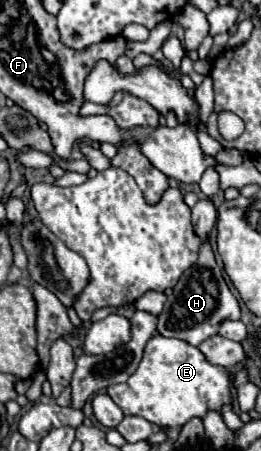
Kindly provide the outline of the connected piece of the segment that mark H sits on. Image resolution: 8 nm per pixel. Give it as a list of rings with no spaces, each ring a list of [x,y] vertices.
[[[205,242],[199,250],[197,262],[179,278],[163,312],[157,316],[157,332],[167,338],[179,338],[191,346],[199,346],[203,340],[217,334],[219,324],[227,318],[229,320],[241,318],[239,302],[231,294],[231,290],[223,278],[223,270],[215,262],[209,242]]]

